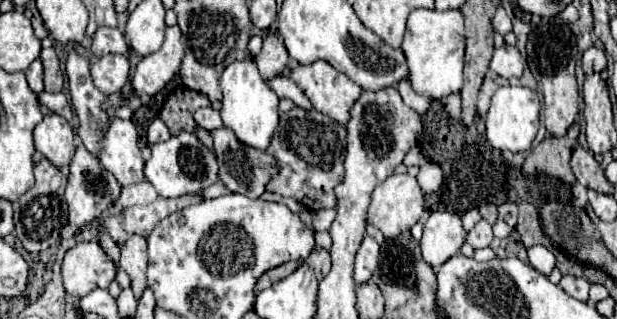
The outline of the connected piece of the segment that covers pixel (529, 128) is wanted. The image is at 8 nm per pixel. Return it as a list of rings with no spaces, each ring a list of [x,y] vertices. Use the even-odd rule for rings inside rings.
[[[501,86],[493,94],[489,114],[485,118],[487,140],[493,148],[511,150],[511,152],[525,152],[531,148],[531,142],[539,130],[541,102],[538,91],[525,86]]]

